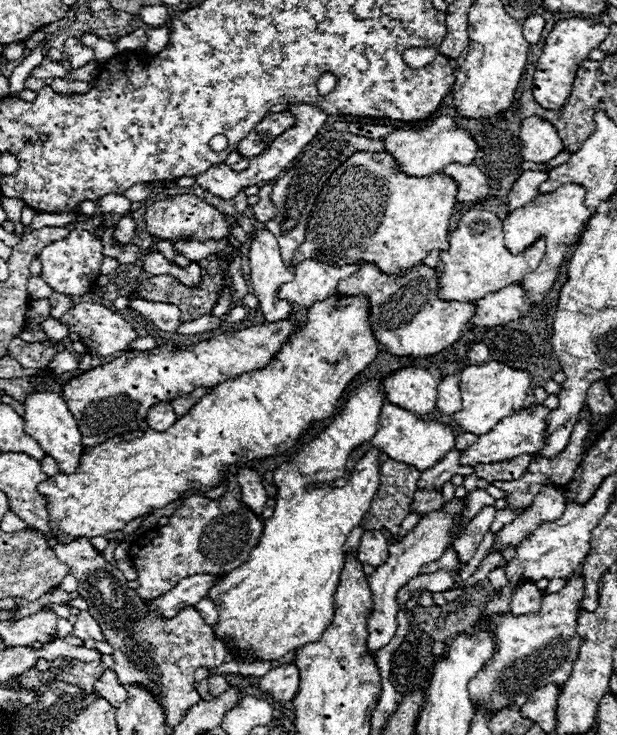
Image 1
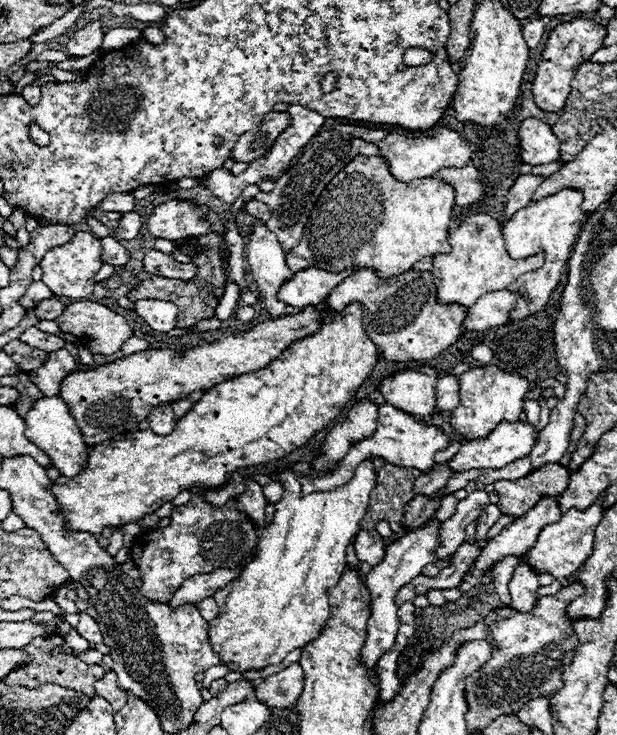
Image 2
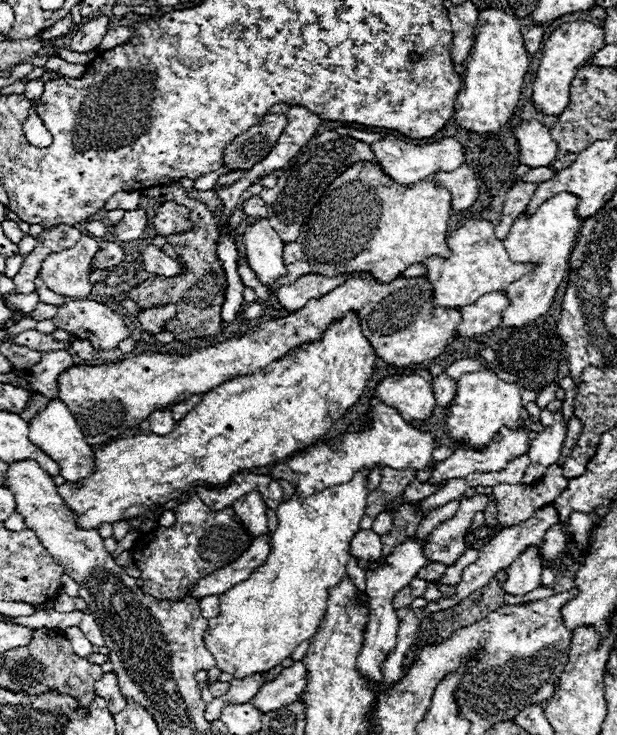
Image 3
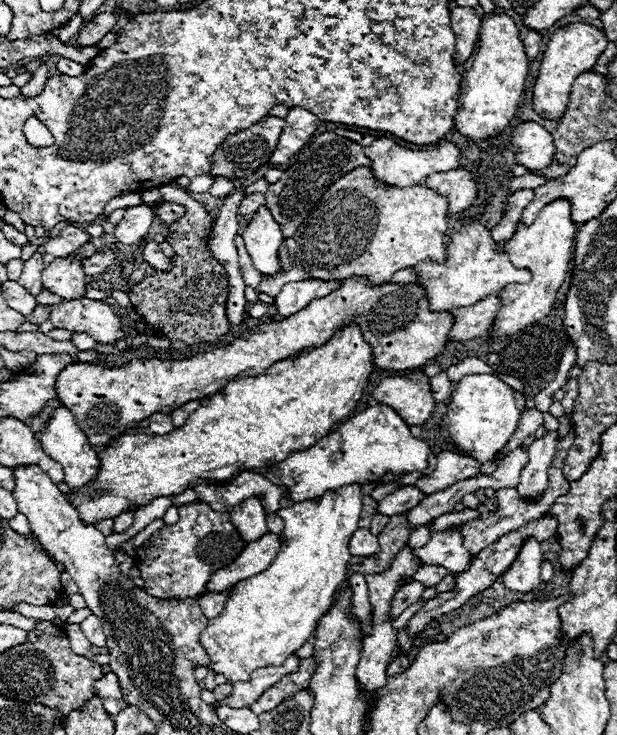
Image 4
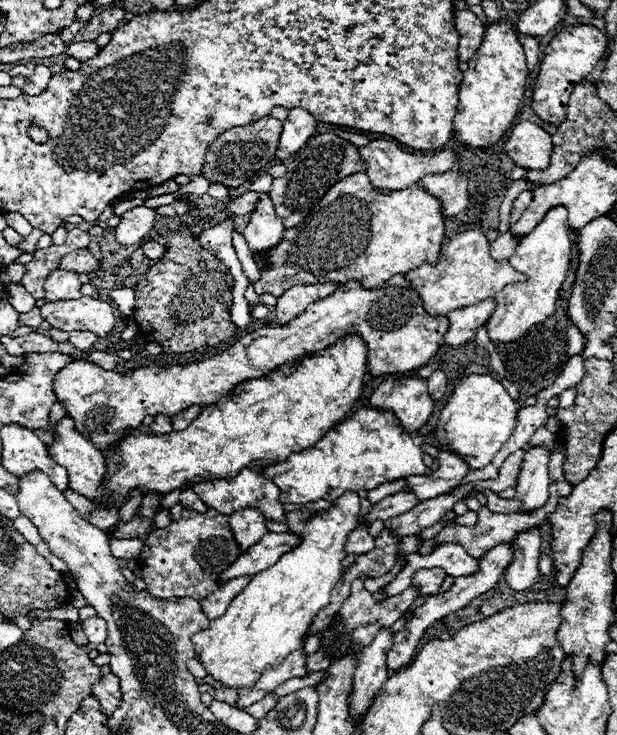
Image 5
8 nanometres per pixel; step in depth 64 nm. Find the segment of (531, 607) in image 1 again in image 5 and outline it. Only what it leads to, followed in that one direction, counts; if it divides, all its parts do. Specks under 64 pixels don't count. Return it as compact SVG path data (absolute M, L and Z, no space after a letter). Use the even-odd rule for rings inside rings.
M538 526L528 532L520 532L520 536L516 536L514 560L504 574L504 580L512 590L528 590L540 580L540 572L538 572L540 544L542 544L542 536Z

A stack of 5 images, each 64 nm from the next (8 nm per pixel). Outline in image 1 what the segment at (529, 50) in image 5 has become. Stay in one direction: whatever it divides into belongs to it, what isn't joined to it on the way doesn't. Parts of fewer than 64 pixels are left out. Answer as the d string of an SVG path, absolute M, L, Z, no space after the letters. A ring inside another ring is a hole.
M534 14L534 16L528 16L524 22L522 22L522 34L524 38L528 40L528 44L536 44L540 40L540 34L544 30L544 16L540 14Z

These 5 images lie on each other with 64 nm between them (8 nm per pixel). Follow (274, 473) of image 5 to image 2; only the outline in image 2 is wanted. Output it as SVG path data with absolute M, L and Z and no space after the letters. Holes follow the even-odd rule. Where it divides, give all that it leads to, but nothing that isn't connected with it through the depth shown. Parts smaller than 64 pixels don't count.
M380 404L382 408L378 410L378 428L374 432L372 438L366 438L362 442L356 442L350 452L344 456L344 460L340 462L338 470L328 474L328 476L320 476L320 478L312 478L308 476L310 472L310 466L306 462L298 462L290 468L282 468L282 470L292 470L296 476L300 476L300 482L302 482L302 492L304 494L312 494L312 492L320 492L320 490L332 490L336 486L344 486L348 484L348 480L352 478L358 462L366 460L366 458L378 458L382 456L386 462L392 462L392 464L400 464L400 466L406 466L406 468L418 468L418 470L428 470L432 468L434 464L434 454L440 452L440 450L446 450L450 446L450 438L438 430L436 426L424 426L420 422L416 422L414 416L410 416L408 412L402 412L390 404Z

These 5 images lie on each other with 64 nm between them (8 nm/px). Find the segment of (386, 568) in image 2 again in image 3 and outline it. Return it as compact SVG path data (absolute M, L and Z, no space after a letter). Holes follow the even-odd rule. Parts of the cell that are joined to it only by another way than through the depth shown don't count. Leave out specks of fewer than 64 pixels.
M414 536L408 538L404 544L396 546L388 556L386 556L386 564L382 568L376 570L368 570L366 572L366 594L368 594L368 606L370 606L370 618L366 624L366 634L364 634L364 648L358 656L358 668L360 672L370 678L372 682L380 684L382 682L382 672L380 672L380 664L386 660L388 652L394 650L396 646L396 632L398 632L398 616L396 616L396 608L392 604L394 594L404 588L408 582L412 582L412 578L418 574L420 568L428 566L430 560L424 556L424 544L416 540Z

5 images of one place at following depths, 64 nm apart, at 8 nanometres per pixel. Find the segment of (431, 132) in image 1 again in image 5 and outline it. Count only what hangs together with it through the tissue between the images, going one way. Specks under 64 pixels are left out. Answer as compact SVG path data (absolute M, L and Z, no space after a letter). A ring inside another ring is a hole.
M372 140L368 146L360 148L360 156L364 156L364 162L368 164L366 174L368 174L370 182L376 188L382 188L382 190L404 190L404 188L416 184L420 178L424 178L428 174L442 174L442 172L452 170L452 164L456 160L456 154L448 148L438 150L432 156L408 154L408 152L400 150L396 144L392 144L388 140Z

